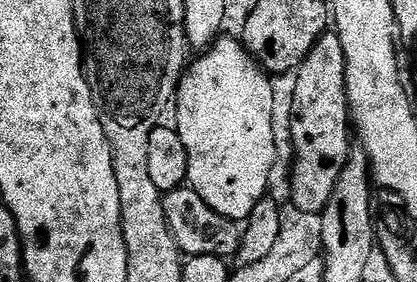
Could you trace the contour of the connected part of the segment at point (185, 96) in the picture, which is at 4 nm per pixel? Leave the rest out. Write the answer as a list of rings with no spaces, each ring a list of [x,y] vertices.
[[[224,34],[217,39],[211,48],[203,49],[199,53],[200,56],[196,61],[187,65],[186,71],[180,78],[180,87],[177,88],[174,97],[174,112],[176,108],[176,121],[174,127],[176,133],[182,138],[182,146],[186,146],[186,154],[188,155],[188,178],[187,183],[197,192],[206,202],[206,206],[210,206],[218,214],[222,214],[231,220],[247,221],[248,216],[254,210],[254,206],[269,191],[268,179],[272,176],[272,167],[276,164],[276,128],[272,125],[272,115],[276,112],[276,92],[272,89],[269,73],[265,72],[252,53],[244,47],[239,39],[236,40],[229,34]]]

